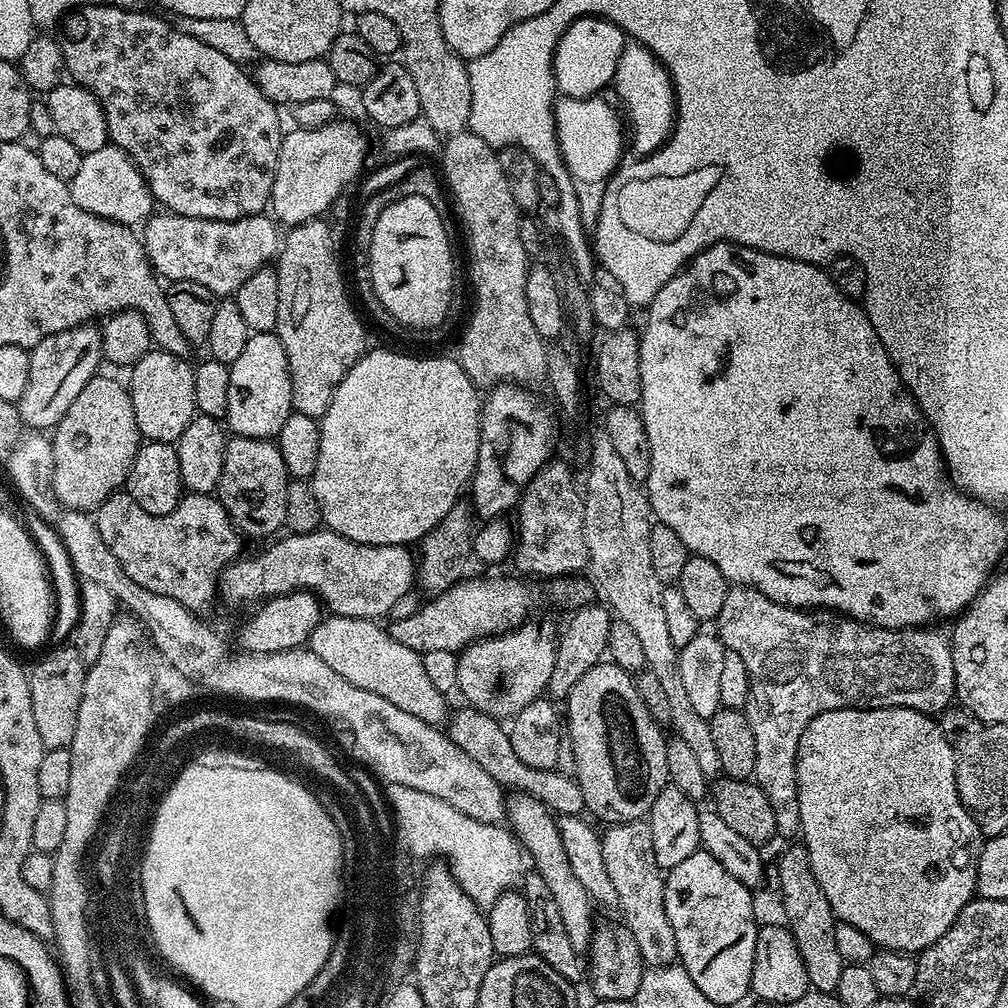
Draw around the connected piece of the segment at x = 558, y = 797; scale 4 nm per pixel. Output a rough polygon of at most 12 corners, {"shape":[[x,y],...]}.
{"shape":[[463,706],[446,735],[505,789],[557,817],[585,811],[575,775],[526,766],[505,725]]}

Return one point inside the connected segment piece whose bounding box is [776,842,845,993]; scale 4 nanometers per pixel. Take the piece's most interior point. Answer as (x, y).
(810, 920)

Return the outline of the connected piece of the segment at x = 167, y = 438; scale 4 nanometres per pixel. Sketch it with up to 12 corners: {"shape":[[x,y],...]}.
{"shape":[[147,352],[130,369],[145,441],[175,444],[197,416],[194,368]]}

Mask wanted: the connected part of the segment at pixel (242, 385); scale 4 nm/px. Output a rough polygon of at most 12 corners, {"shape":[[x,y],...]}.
{"shape":[[253,332],[229,367],[226,424],[275,438],[292,411],[286,350]]}

